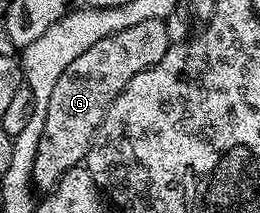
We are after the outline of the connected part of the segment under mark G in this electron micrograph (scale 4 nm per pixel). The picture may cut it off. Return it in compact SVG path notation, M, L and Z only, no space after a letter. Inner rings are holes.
M142 20L131 28L123 28L123 32L115 32L111 37L91 44L83 56L77 57L63 71L51 91L51 101L47 103L47 124L43 124L39 152L35 156L33 184L38 191L55 189L66 172L78 169L84 163L91 140L99 124L103 124L109 105L127 84L131 84L131 76L139 76L139 72L159 64L170 45L164 21Z

